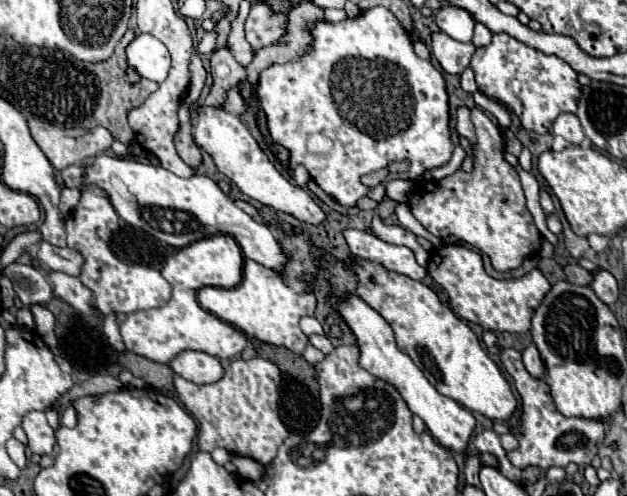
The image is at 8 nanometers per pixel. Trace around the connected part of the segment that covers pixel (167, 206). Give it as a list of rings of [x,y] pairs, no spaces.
[[[94,156],[84,170],[82,186],[64,188],[60,198],[60,212],[68,216],[78,204],[82,190],[86,186],[96,186],[106,192],[116,214],[134,228],[142,228],[160,242],[166,242],[174,248],[184,248],[196,240],[210,238],[216,234],[226,234],[236,240],[244,256],[256,260],[268,268],[282,270],[286,256],[280,252],[278,240],[272,236],[272,230],[264,224],[252,220],[242,212],[206,174],[194,174],[192,178],[180,178],[168,172],[162,166],[150,166],[136,162],[132,156]]]

